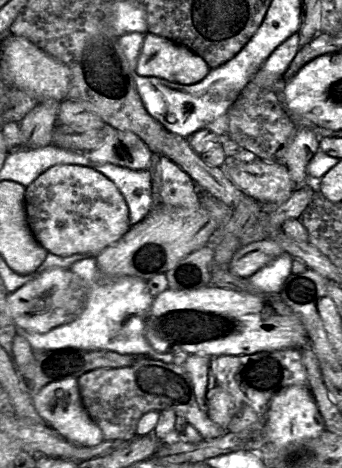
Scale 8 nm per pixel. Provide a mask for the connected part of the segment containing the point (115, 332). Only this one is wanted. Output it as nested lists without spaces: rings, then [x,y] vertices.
[[[95,257],[78,260],[70,269],[86,287],[85,305],[73,321],[53,328],[49,332],[21,331],[33,351],[61,348],[109,350],[120,354],[139,354],[165,363],[173,362],[174,353],[157,352],[145,337],[145,320],[154,297],[144,280],[124,276],[110,282],[102,281]]]

